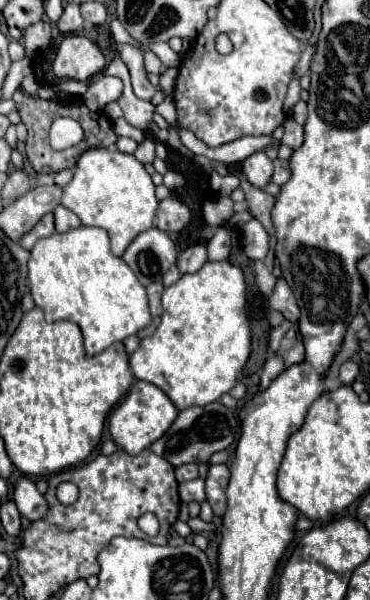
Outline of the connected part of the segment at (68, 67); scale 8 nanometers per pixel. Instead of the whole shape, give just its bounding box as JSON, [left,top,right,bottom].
[53,36,105,80]

